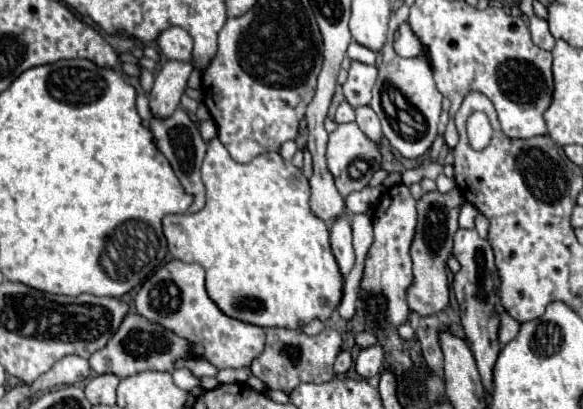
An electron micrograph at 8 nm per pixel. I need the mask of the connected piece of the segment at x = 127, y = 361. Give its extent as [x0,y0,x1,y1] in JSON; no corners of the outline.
[91,312,189,378]

